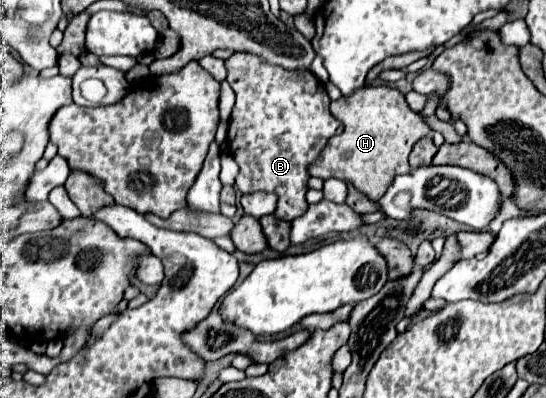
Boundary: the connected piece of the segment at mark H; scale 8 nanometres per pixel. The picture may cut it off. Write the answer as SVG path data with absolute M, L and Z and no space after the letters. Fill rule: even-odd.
M388 86L360 88L352 96L342 96L332 102L330 108L342 122L344 132L326 144L324 154L310 166L310 174L322 180L340 178L368 198L380 200L392 182L392 176L410 172L410 150L422 136L430 134L430 126L408 106L404 94Z

